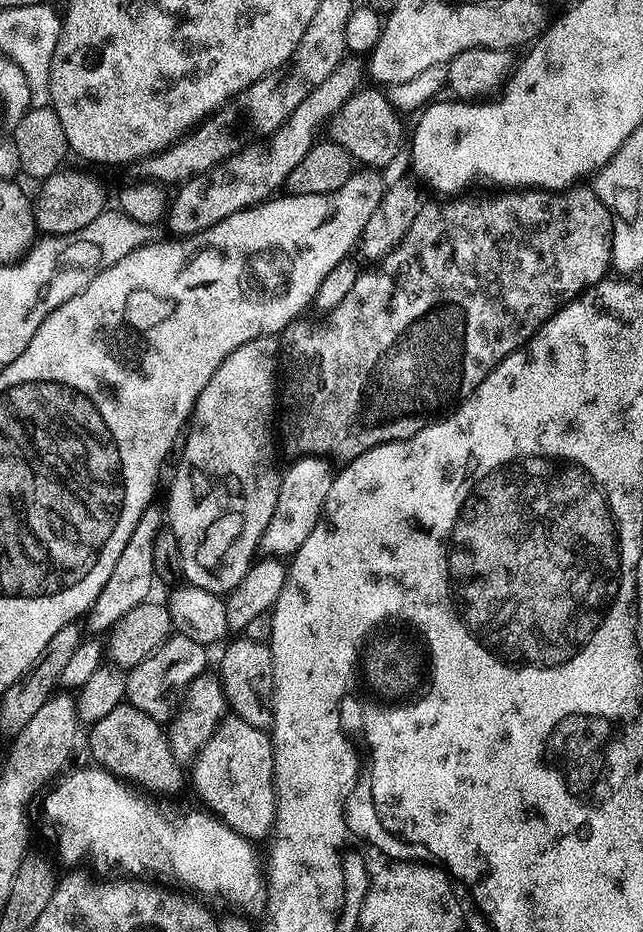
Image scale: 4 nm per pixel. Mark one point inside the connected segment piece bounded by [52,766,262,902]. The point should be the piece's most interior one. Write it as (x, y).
(97, 813)

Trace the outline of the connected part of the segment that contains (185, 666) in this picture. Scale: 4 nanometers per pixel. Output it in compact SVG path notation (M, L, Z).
M173 634L158 646L145 660L138 662L138 666L127 669L126 672L126 700L127 703L144 711L150 718L167 722L172 719L172 713L178 704L178 697L194 678L198 678L206 671L209 649L203 644L194 642L194 638L186 638Z

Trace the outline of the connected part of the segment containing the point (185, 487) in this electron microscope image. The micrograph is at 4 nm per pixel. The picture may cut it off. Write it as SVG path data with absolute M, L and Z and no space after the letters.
M259 336L238 346L238 350L214 370L214 378L206 382L206 390L198 394L192 408L179 449L180 461L168 488L166 524L177 538L183 579L202 590L210 590L218 597L234 591L238 582L246 578L278 502L282 472L279 467L276 469L274 409L278 404L279 354L280 342L276 336Z

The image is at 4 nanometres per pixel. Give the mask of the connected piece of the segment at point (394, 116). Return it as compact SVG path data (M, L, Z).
M371 87L356 92L334 113L326 132L338 146L342 146L352 155L353 161L360 163L361 160L364 163L361 165L384 170L400 152L400 139L404 136L404 128L400 125L401 117L392 107L387 95L379 87Z

